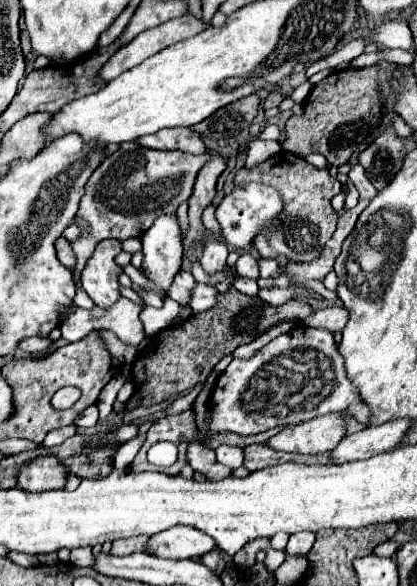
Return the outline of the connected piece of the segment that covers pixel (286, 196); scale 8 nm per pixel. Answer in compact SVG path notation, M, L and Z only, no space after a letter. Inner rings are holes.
M279 151L253 169L239 169L233 183L235 187L243 187L247 183L271 185L281 195L283 211L273 219L273 231L265 229L253 239L253 245L261 257L275 259L277 255L285 255L291 261L313 261L319 257L337 225L337 213L331 207L331 199L341 191L341 183L333 179L327 169L317 169L303 157L291 155L289 151Z

